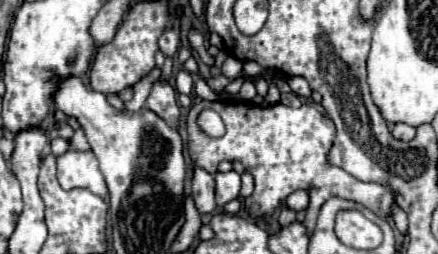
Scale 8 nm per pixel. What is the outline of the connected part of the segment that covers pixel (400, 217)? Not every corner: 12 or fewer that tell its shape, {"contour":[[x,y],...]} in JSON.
{"contour":[[396,203],[392,205],[392,219],[400,233],[408,229],[408,217]]}

